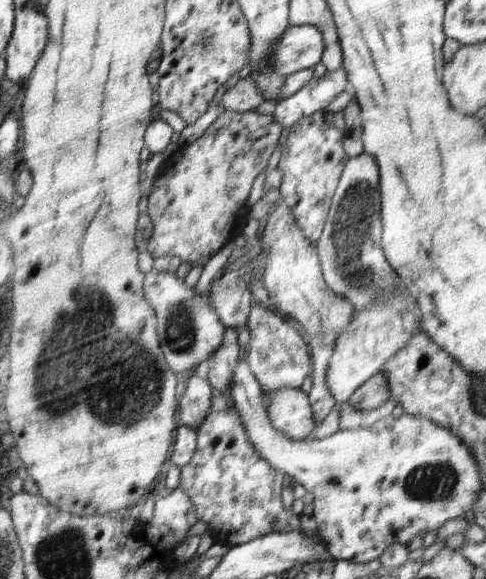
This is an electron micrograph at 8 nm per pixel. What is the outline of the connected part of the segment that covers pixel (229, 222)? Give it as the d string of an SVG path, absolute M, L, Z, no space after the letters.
M255 109L245 112L224 111L193 144L181 147L175 165L158 175L149 191L147 212L153 223L153 231L147 252L154 259L166 255L179 256L180 260L189 262L191 266L205 266L212 255L230 239L241 235L250 216L248 198L252 184L267 167L281 132L283 126L271 114L258 114Z

